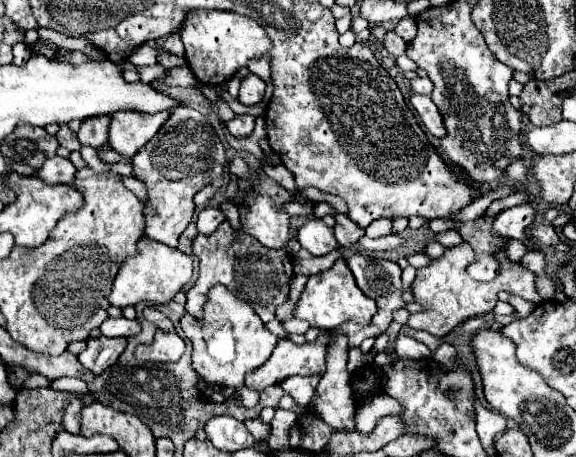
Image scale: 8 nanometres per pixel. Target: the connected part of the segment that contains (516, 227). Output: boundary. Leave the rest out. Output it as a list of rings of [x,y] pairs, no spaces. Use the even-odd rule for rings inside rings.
[[[519,204],[519,206],[513,206],[513,208],[499,212],[491,230],[493,230],[493,234],[497,234],[501,238],[523,240],[529,246],[529,250],[533,250],[535,246],[527,238],[527,228],[533,224],[533,220],[535,220],[533,206],[531,204]]]

